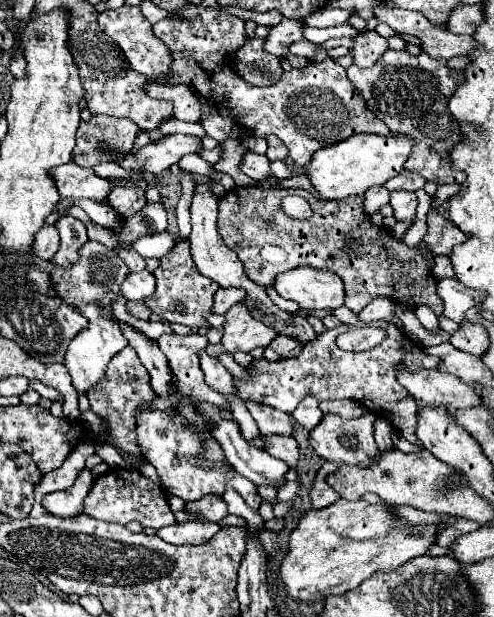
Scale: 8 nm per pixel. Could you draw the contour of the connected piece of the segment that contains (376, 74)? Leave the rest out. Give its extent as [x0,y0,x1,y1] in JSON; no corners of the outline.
[347,49,465,183]

